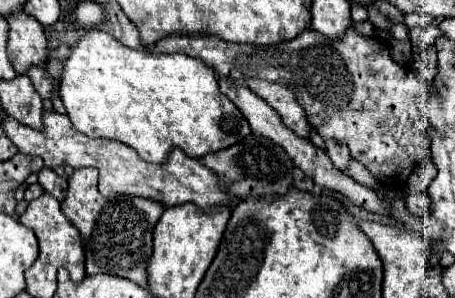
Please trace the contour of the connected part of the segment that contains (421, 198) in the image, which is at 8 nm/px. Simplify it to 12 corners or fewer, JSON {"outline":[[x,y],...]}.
{"outline":[[427,191],[405,197],[411,213],[425,217],[431,205]]}

